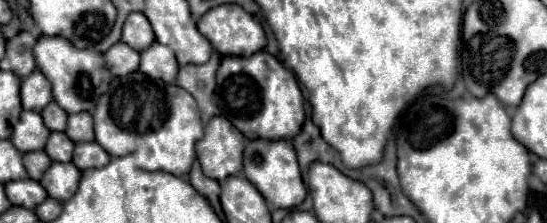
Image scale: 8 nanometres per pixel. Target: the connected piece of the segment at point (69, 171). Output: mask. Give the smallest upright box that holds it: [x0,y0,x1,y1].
[41,163,81,201]

